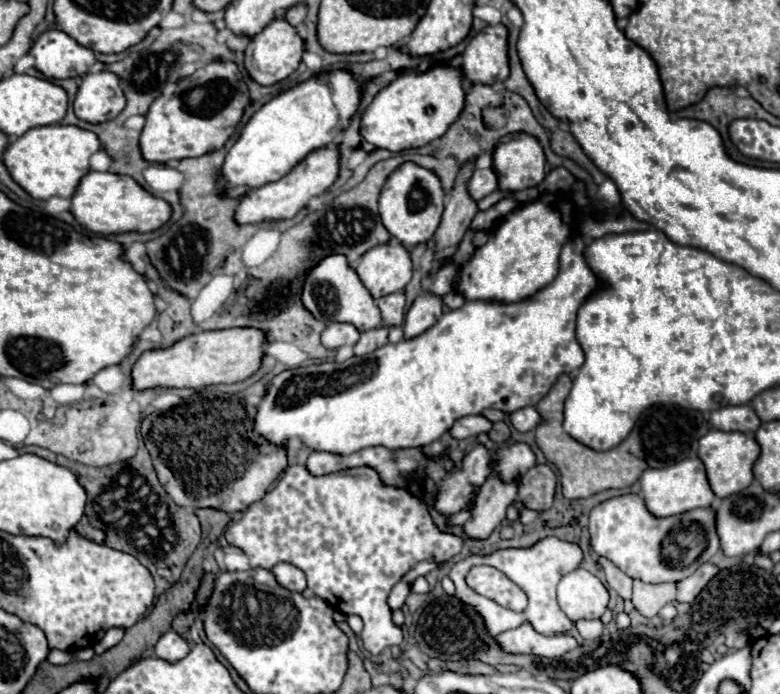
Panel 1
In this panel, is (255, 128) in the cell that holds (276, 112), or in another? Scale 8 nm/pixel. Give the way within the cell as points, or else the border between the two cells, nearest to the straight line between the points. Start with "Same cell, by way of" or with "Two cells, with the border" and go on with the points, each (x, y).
Same cell, by way of (267, 124)

